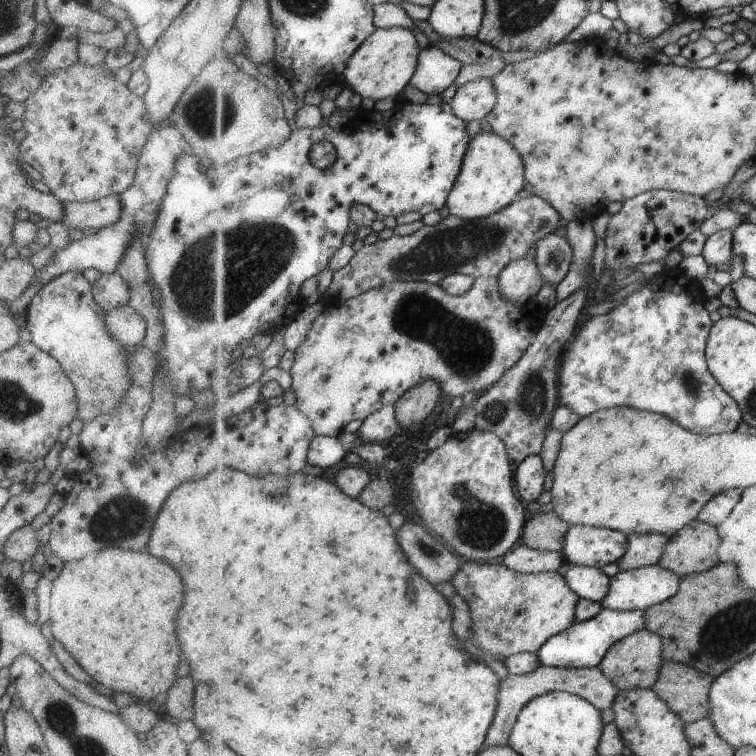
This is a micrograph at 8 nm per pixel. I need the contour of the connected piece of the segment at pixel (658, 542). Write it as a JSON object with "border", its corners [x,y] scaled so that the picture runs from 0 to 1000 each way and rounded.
{"border":[[[836,705],[833,712],[833,728],[817,743],[823,755],[869,747],[874,743],[882,720],[888,716],[884,708],[870,705]]]}

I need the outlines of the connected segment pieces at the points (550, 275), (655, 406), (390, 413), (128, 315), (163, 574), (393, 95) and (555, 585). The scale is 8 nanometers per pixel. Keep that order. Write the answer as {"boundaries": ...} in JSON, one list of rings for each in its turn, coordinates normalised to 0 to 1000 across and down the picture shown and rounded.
{"boundaries":[[[[731,307],[710,323],[709,343],[724,376],[738,380],[754,362],[759,340],[758,323],[743,307]]],[[[896,352],[881,362],[870,362],[851,382],[828,394],[802,417],[776,419],[743,476],[739,493],[741,534],[770,553],[802,540],[833,537],[884,548],[923,574],[958,574],[976,569],[985,557],[983,537],[947,500],[935,472],[946,430],[942,413],[934,407],[937,397],[930,374],[910,368]]],[[[511,536],[507,541],[492,548],[485,553],[478,566],[476,582],[481,585],[511,585],[515,579],[521,579],[521,574],[526,571],[530,563],[525,549],[524,536]]],[[[171,402],[152,407],[139,415],[144,440],[165,460],[189,455],[194,440],[194,426]]],[[[144,725],[126,731],[118,730],[106,739],[85,745],[77,765],[69,769],[67,808],[65,811],[69,841],[85,853],[85,857],[106,877],[122,899],[138,905],[149,914],[173,918],[181,929],[196,930],[197,926],[204,926],[209,918],[221,915],[234,901],[233,881],[238,876],[241,860],[238,860],[238,849],[233,844],[233,812],[235,812],[241,796],[243,796],[243,770],[241,770],[238,759],[222,743],[204,738],[193,726],[180,730],[172,726]]],[[[521,36],[500,38],[464,77],[464,85],[458,95],[454,111],[460,111],[471,123],[495,134],[507,130],[526,132],[534,123],[534,116],[544,111],[554,91],[554,77],[560,65],[545,38]]],[[[615,741],[612,751],[598,770],[606,784],[614,787],[626,802],[628,812],[627,851],[638,860],[668,870],[694,862],[713,862],[730,843],[755,832],[763,823],[766,796],[771,792],[751,770],[746,755],[721,758],[689,758],[669,747],[648,747],[644,743]]]]}

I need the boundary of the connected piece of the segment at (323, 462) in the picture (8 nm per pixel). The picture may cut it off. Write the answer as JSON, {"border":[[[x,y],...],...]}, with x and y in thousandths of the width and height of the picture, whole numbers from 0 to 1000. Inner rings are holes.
{"border":[[[418,575],[409,595],[409,611],[429,619],[439,619],[452,611],[463,597],[463,591],[452,587],[447,578]]]}

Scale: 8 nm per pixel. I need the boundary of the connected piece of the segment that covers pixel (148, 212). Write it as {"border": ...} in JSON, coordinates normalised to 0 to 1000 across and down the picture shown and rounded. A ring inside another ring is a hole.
{"border":[[[224,165],[204,171],[196,179],[193,190],[184,204],[177,241],[155,258],[160,270],[160,282],[155,292],[134,302],[123,312],[112,312],[90,321],[85,328],[73,329],[74,336],[66,349],[49,358],[50,370],[60,377],[86,360],[111,358],[114,354],[127,354],[136,362],[153,361],[179,313],[187,313],[188,323],[196,320],[206,296],[214,263],[221,255],[222,242],[230,233],[233,216],[242,205],[254,204],[254,194],[233,168]]]}

